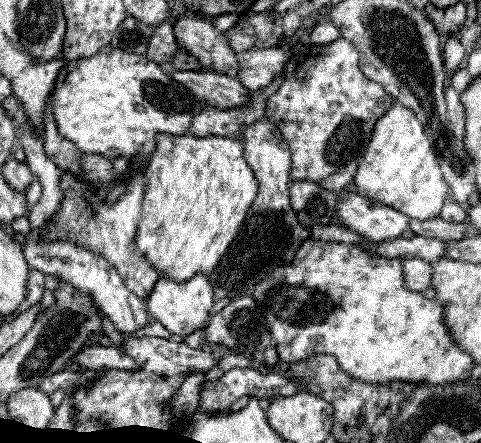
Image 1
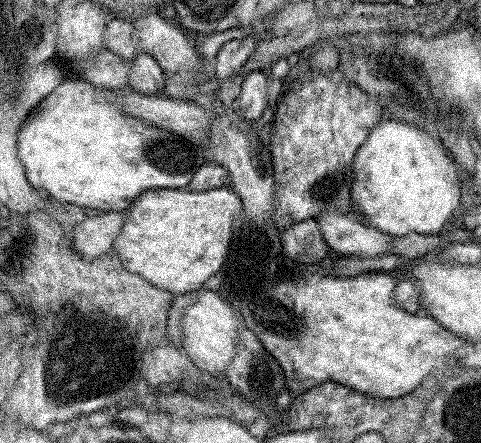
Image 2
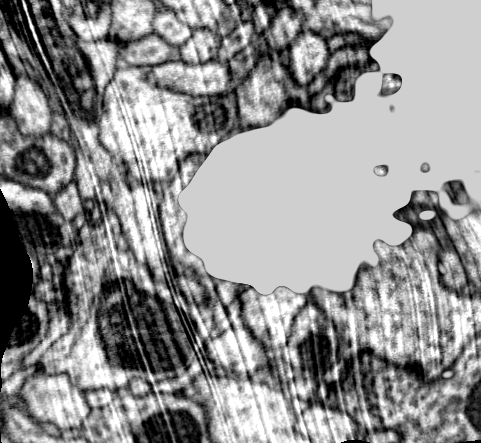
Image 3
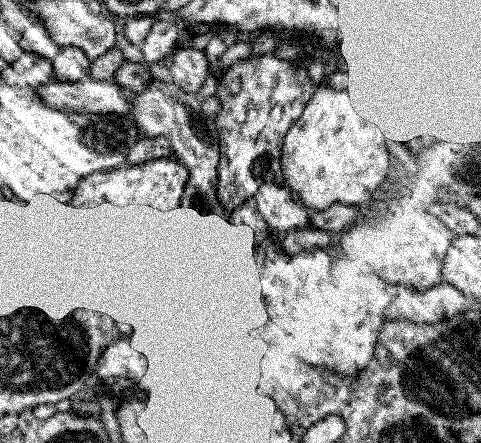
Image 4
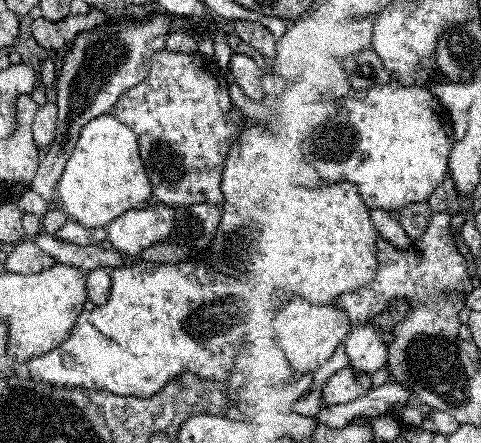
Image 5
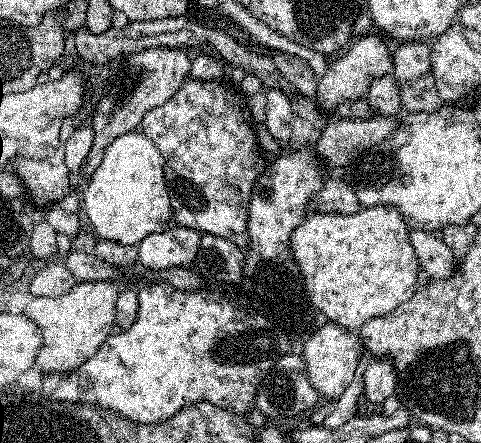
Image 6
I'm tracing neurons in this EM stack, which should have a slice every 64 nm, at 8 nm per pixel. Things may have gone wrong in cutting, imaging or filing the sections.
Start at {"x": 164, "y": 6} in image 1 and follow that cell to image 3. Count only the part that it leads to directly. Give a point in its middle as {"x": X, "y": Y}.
{"x": 168, "y": 27}

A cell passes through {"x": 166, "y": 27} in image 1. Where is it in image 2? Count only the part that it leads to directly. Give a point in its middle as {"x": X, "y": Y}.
{"x": 147, "y": 76}

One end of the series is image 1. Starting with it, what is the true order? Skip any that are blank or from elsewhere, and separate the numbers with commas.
1, 5, 6, 2, 4, 3

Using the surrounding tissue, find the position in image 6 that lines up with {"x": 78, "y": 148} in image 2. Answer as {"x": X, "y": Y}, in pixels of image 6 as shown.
{"x": 440, "y": 168}

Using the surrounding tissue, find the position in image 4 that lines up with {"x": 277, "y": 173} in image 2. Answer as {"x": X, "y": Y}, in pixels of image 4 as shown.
{"x": 224, "y": 146}

